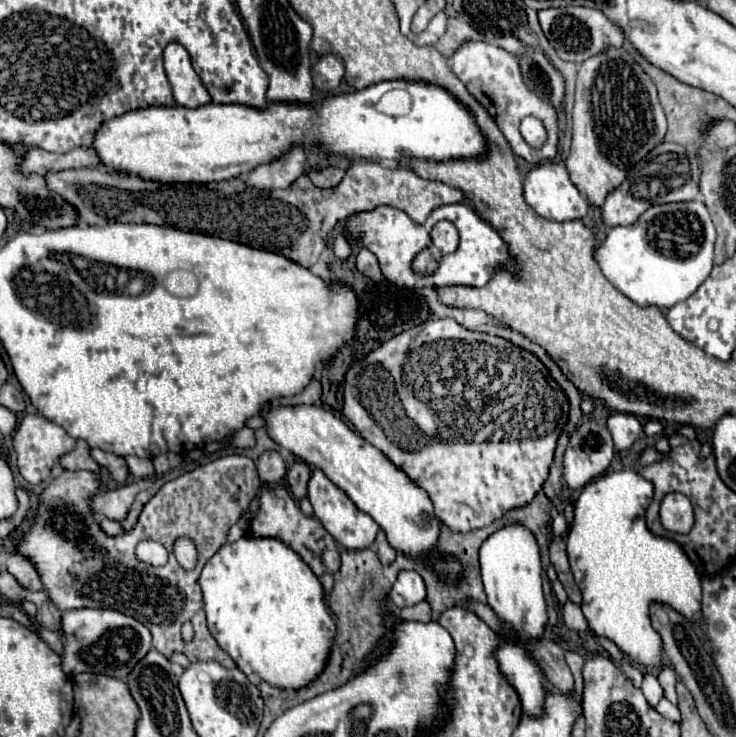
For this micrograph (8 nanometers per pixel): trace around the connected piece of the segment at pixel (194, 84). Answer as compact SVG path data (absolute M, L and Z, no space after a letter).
M170 42L164 48L164 68L174 90L174 98L180 106L196 108L210 102L210 94L200 76L194 72L190 54L182 44Z

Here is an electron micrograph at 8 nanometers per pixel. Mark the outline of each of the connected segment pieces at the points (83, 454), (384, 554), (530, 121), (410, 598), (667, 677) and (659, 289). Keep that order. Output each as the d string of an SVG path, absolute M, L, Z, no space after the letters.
M78 440L76 446L70 452L60 456L60 466L64 466L66 470L92 470L92 472L100 472L100 466L90 458L90 446L84 440Z
M380 530L378 536L376 536L376 548L378 548L378 558L382 564L392 564L394 558L396 558L396 550L388 544L386 540L386 534Z
M532 116L524 118L524 122L520 124L520 132L530 146L542 146L546 142L546 130L544 130L542 122Z
M402 570L390 590L390 602L396 608L414 606L426 598L426 584L414 570Z
M664 666L664 668L660 670L660 674L658 674L658 680L660 680L662 688L664 688L664 696L666 696L672 704L676 704L678 698L676 698L676 690L674 690L674 686L676 686L678 676L674 674L674 670L670 670L668 666Z
M700 200L692 202L672 202L650 206L638 222L630 226L616 226L608 232L606 240L596 246L596 260L604 276L632 302L640 306L658 306L670 308L676 302L682 302L698 290L698 286L710 276L714 264L714 240L716 230L710 220L708 208Z

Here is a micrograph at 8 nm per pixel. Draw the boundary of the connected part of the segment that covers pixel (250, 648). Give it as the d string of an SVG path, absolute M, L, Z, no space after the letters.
M250 534L232 544L224 544L206 562L200 576L200 586L212 636L246 676L254 672L260 680L274 688L300 690L324 672L334 644L336 620L320 578L288 544L278 538L258 538Z

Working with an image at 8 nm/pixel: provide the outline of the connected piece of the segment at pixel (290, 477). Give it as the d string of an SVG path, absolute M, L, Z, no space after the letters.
M296 462L288 474L286 474L286 482L288 482L288 490L296 500L302 500L306 496L306 484L310 478L310 468L306 462Z

